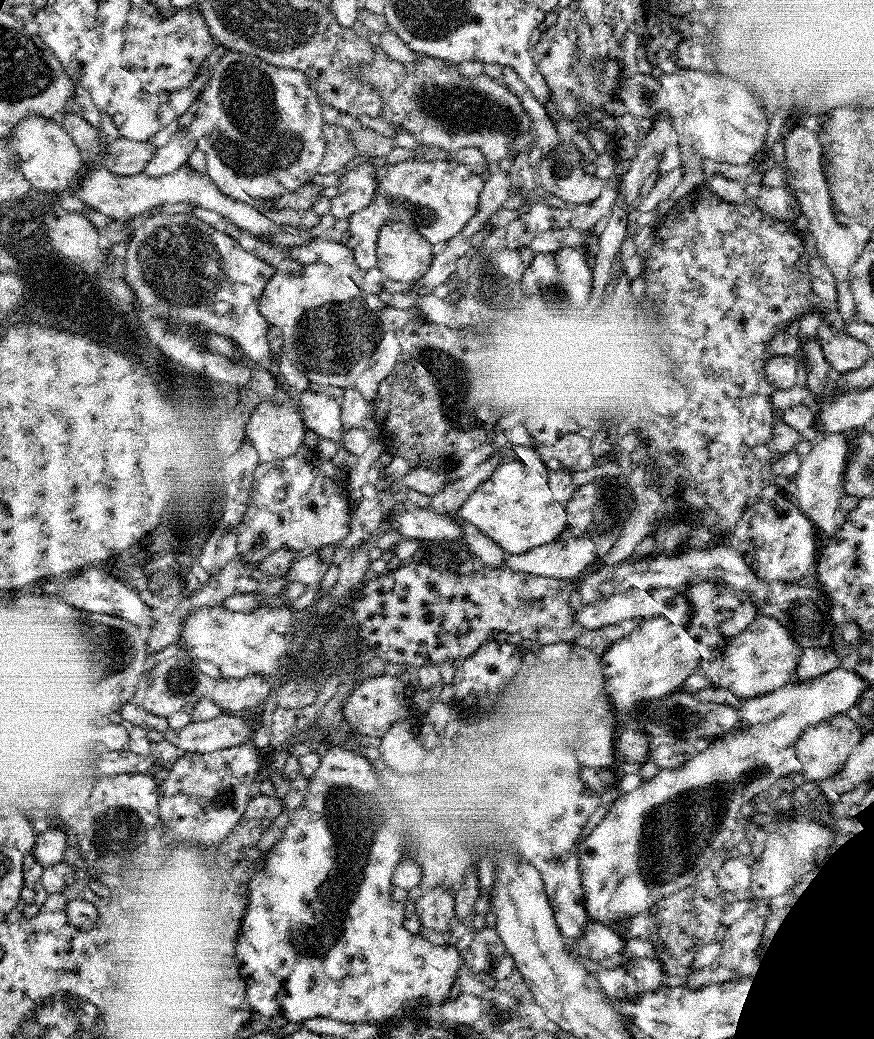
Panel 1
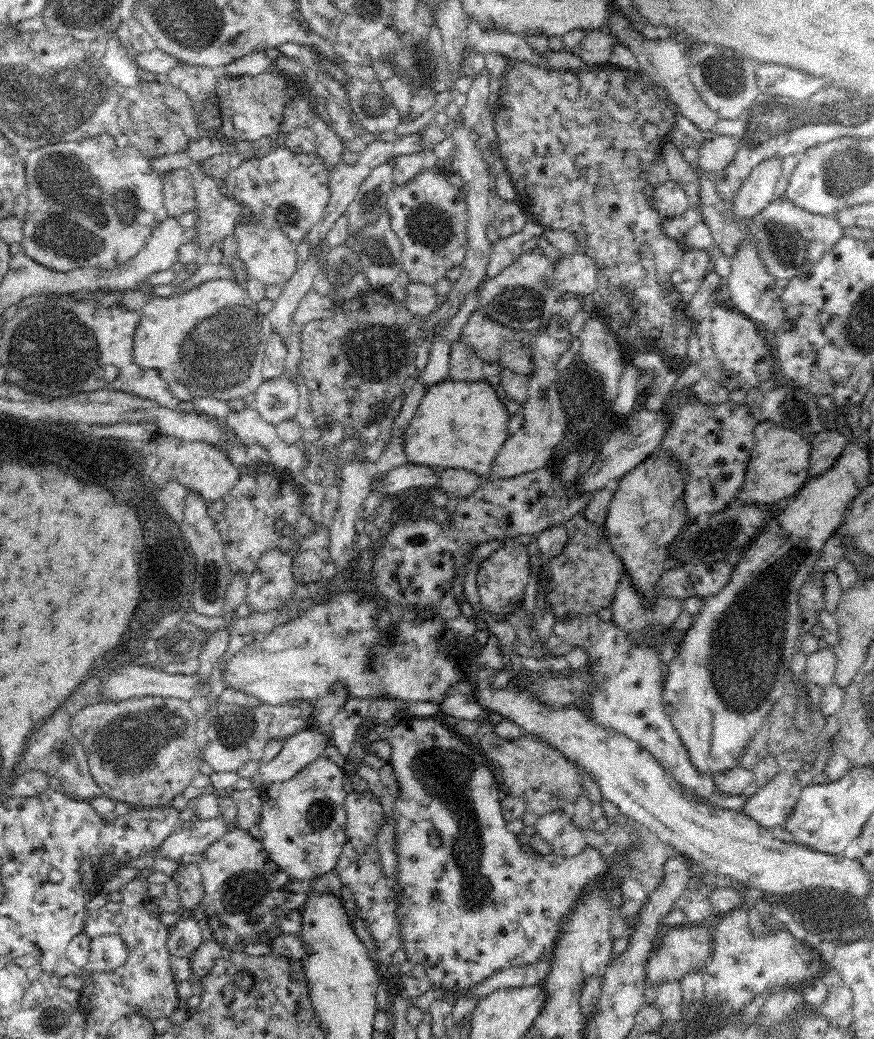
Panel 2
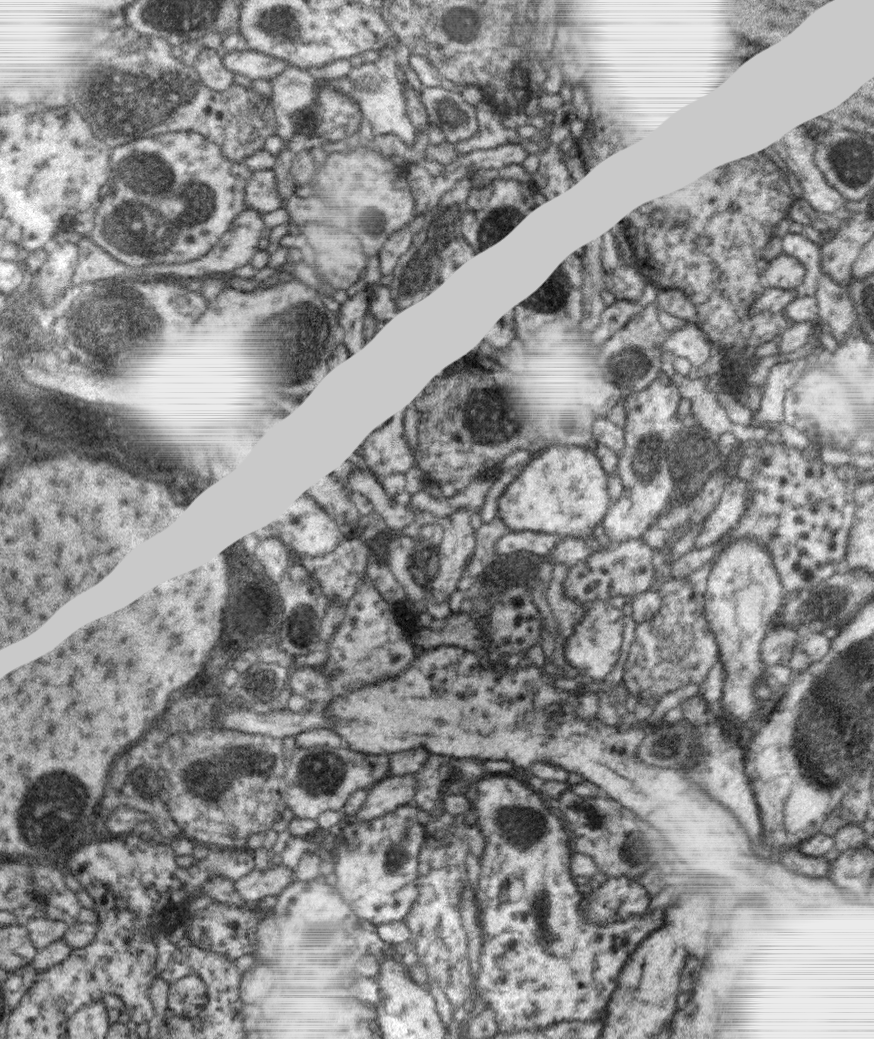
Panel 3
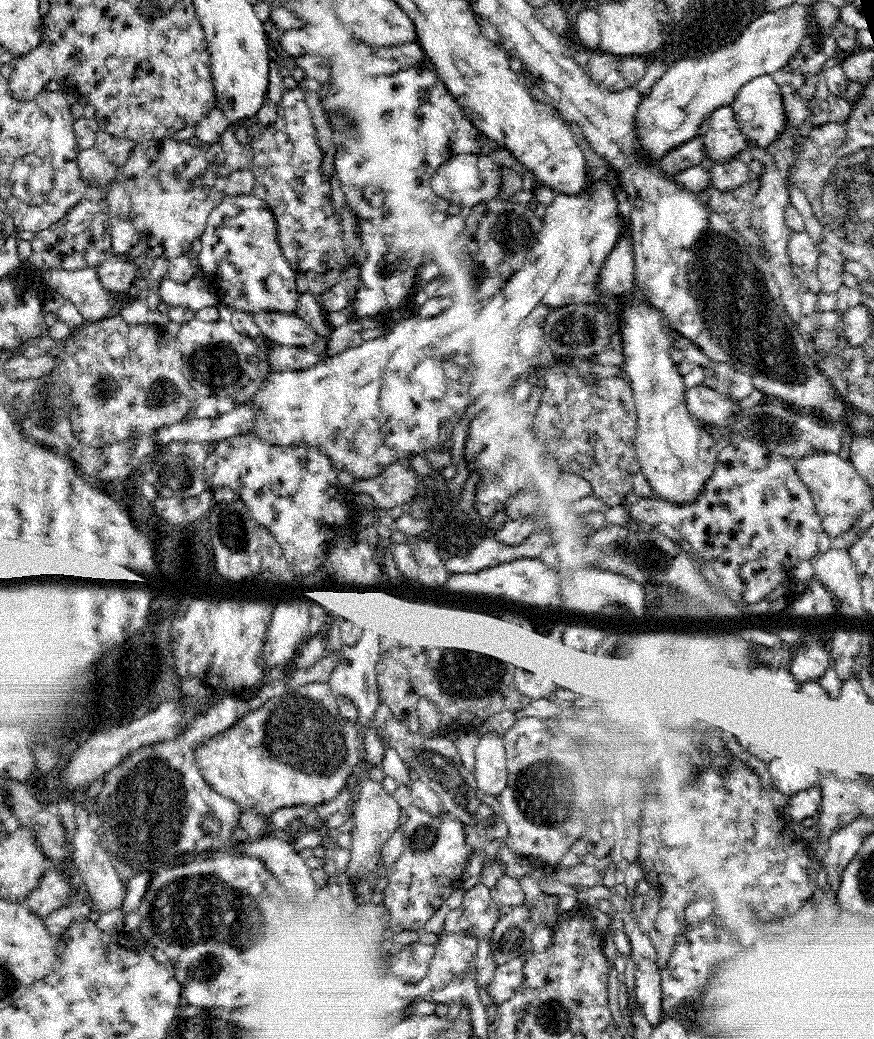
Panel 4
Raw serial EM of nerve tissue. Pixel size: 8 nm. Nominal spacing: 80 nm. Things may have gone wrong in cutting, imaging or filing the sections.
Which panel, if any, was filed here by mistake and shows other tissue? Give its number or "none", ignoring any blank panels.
none

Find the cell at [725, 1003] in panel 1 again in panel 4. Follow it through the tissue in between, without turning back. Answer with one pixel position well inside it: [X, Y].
[758, 107]

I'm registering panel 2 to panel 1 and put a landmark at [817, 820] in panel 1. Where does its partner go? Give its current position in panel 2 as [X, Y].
[867, 576]

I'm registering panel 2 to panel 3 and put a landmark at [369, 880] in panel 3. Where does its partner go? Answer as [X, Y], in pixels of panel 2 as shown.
[291, 835]

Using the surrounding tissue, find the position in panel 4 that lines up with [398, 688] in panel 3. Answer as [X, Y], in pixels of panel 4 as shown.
[310, 441]

